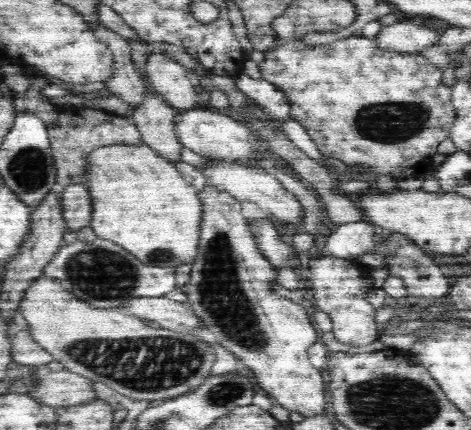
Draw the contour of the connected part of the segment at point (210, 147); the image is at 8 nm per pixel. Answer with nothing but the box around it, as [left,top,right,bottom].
[174,108,259,160]

